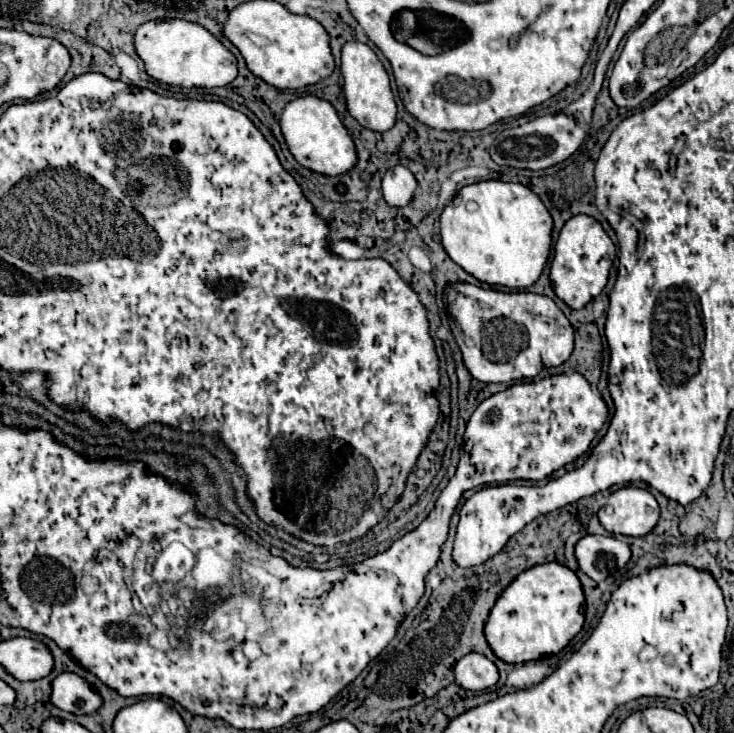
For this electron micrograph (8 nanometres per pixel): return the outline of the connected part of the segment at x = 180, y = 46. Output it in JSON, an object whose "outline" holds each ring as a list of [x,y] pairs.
{"outline":[[[151,20],[137,28],[135,50],[151,78],[171,86],[227,86],[237,78],[237,58],[209,30],[187,20]]]}

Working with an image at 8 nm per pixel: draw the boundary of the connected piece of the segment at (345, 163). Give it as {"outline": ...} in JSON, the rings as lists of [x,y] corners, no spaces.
{"outline":[[[301,96],[289,102],[281,116],[281,130],[295,160],[317,174],[341,176],[357,164],[357,150],[353,138],[341,124],[337,110],[333,108],[333,104],[317,96]]]}

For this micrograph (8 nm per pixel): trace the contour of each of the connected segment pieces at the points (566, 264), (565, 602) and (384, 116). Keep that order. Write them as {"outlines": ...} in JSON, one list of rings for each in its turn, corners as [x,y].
{"outlines":[[[[587,214],[573,216],[565,222],[555,244],[555,256],[551,262],[551,282],[555,294],[573,310],[587,306],[605,288],[615,256],[617,248],[613,240],[607,236],[603,226],[595,218]]],[[[539,564],[525,570],[509,588],[497,598],[485,636],[495,656],[507,664],[521,664],[539,660],[547,654],[559,654],[575,634],[581,632],[585,594],[579,578],[563,564]]],[[[351,40],[341,50],[341,74],[343,74],[343,94],[347,100],[349,114],[365,128],[375,132],[387,132],[393,128],[397,118],[395,98],[389,86],[389,76],[377,58],[377,54],[357,40]]]]}

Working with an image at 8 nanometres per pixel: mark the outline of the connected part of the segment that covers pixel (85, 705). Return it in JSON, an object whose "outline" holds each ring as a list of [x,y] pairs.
{"outline":[[[65,672],[53,680],[51,702],[71,714],[93,714],[101,708],[103,696],[97,694],[85,678]]]}

